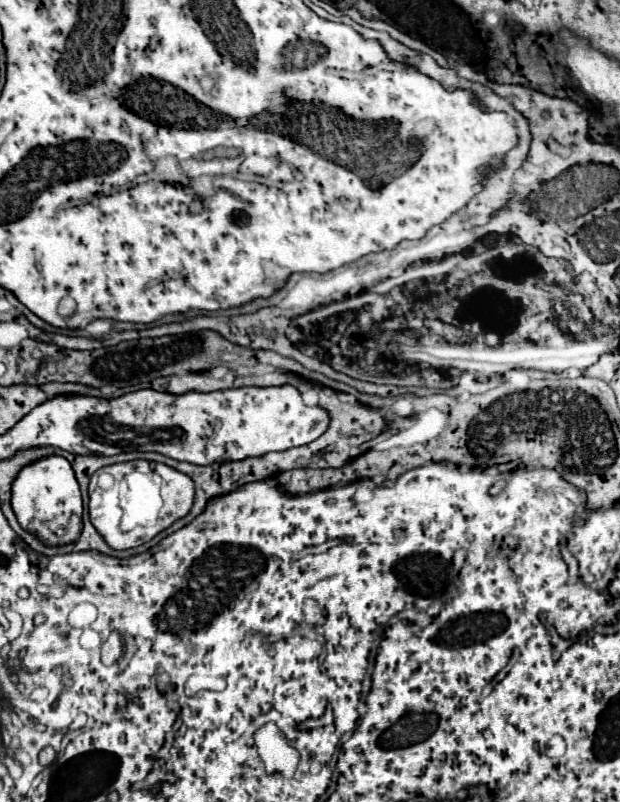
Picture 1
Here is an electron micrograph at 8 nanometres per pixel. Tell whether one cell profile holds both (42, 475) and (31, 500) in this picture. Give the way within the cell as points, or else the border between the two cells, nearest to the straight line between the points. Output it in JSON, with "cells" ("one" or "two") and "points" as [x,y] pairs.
{"cells":"one","points":[[27,499]]}

